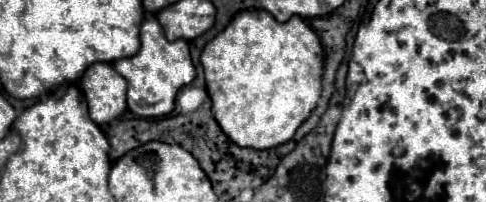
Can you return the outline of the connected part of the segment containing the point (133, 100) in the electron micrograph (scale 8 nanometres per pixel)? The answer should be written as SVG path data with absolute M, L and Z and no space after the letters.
M149 17L141 25L141 49L135 57L119 59L113 67L127 79L127 105L139 117L163 117L175 109L175 99L181 87L195 79L195 67L191 63L189 45L183 39L167 41L161 25L155 17Z

